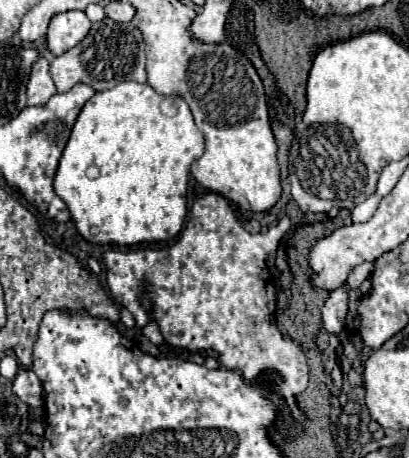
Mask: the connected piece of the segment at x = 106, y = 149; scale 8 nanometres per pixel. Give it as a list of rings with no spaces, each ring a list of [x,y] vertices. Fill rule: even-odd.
[[[125,81],[123,85],[115,85],[113,89],[95,93],[85,103],[85,107],[81,109],[81,113],[79,113],[79,117],[75,121],[75,127],[71,131],[71,137],[69,137],[65,149],[63,149],[63,155],[61,155],[57,173],[55,173],[55,181],[53,181],[55,193],[67,203],[67,207],[71,211],[71,219],[75,221],[75,229],[89,243],[95,243],[95,245],[121,245],[121,247],[123,245],[137,245],[137,243],[159,243],[159,241],[165,243],[165,241],[175,239],[177,233],[181,231],[183,223],[185,223],[185,215],[187,215],[185,195],[187,195],[187,181],[189,181],[189,165],[203,153],[203,149],[205,149],[203,133],[197,129],[197,125],[193,121],[193,115],[191,115],[187,103],[181,97],[175,97],[175,95],[159,95],[149,85]],[[91,167],[97,169],[97,175],[95,177],[89,175]]]

